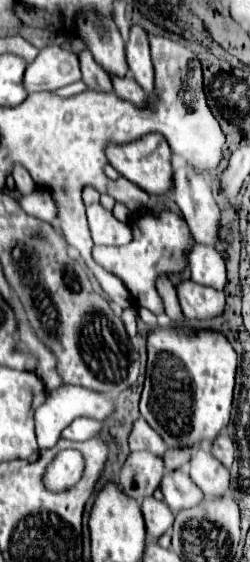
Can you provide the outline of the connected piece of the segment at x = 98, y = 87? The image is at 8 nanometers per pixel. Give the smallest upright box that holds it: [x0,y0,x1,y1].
[78,50,112,92]

